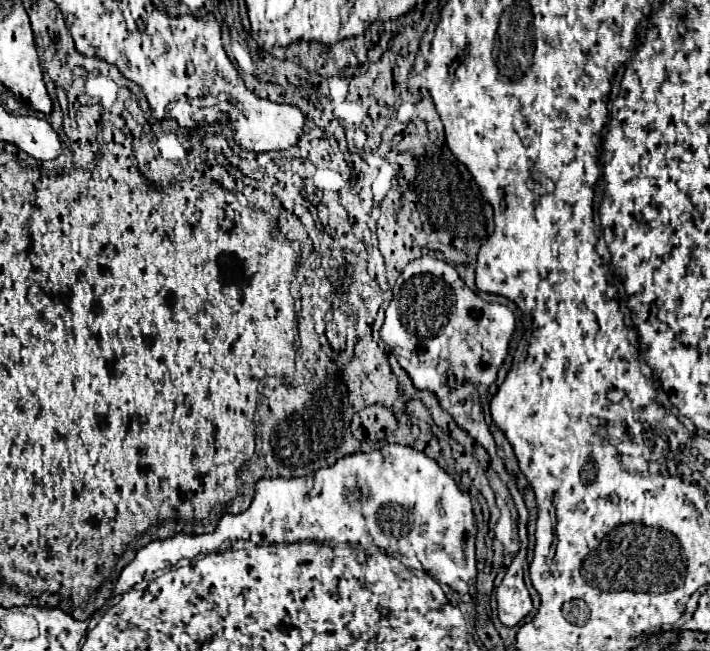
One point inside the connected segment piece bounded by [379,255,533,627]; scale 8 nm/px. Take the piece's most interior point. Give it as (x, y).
(451, 342)

